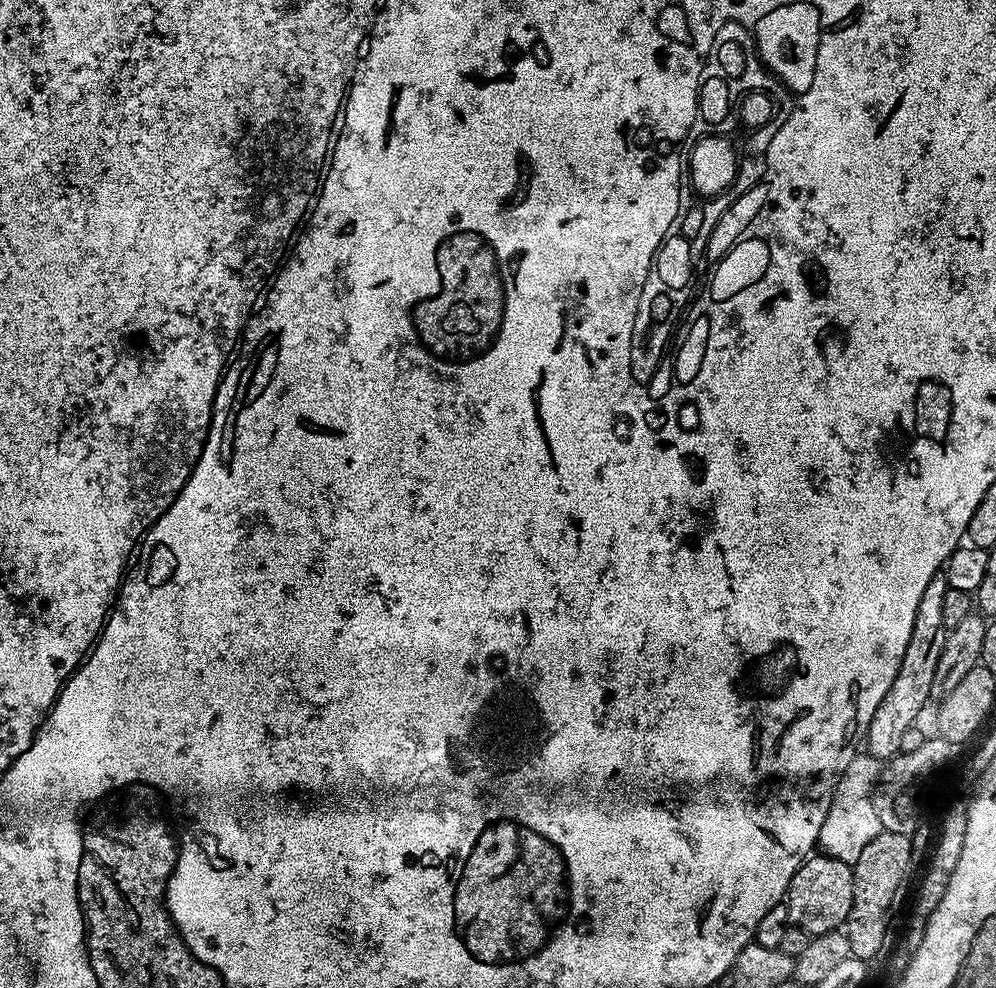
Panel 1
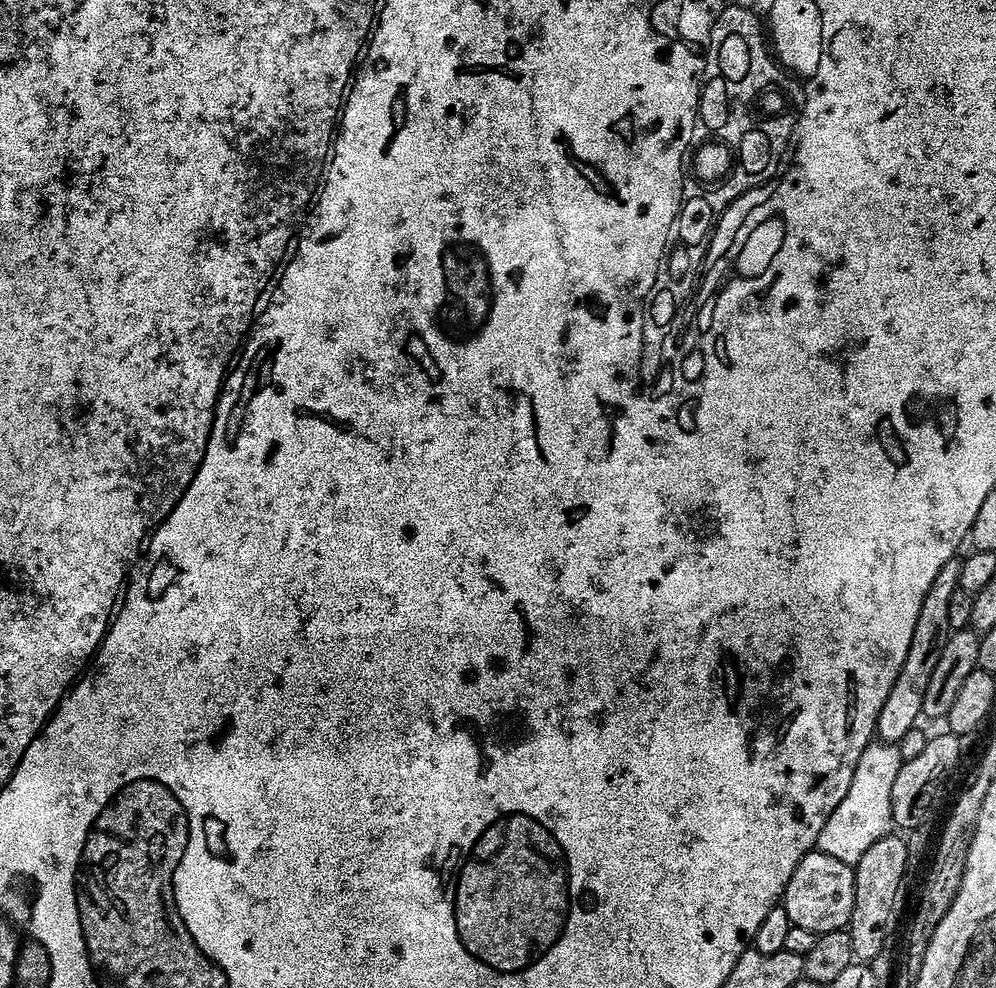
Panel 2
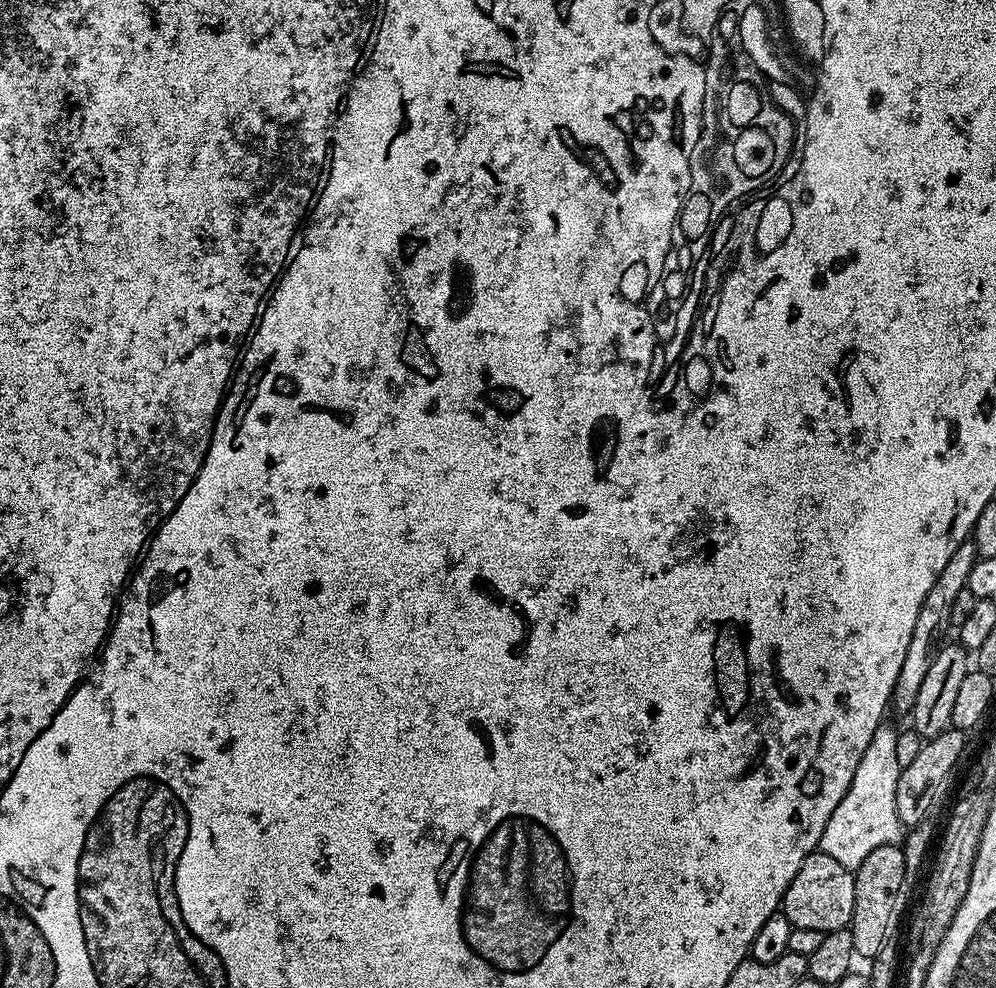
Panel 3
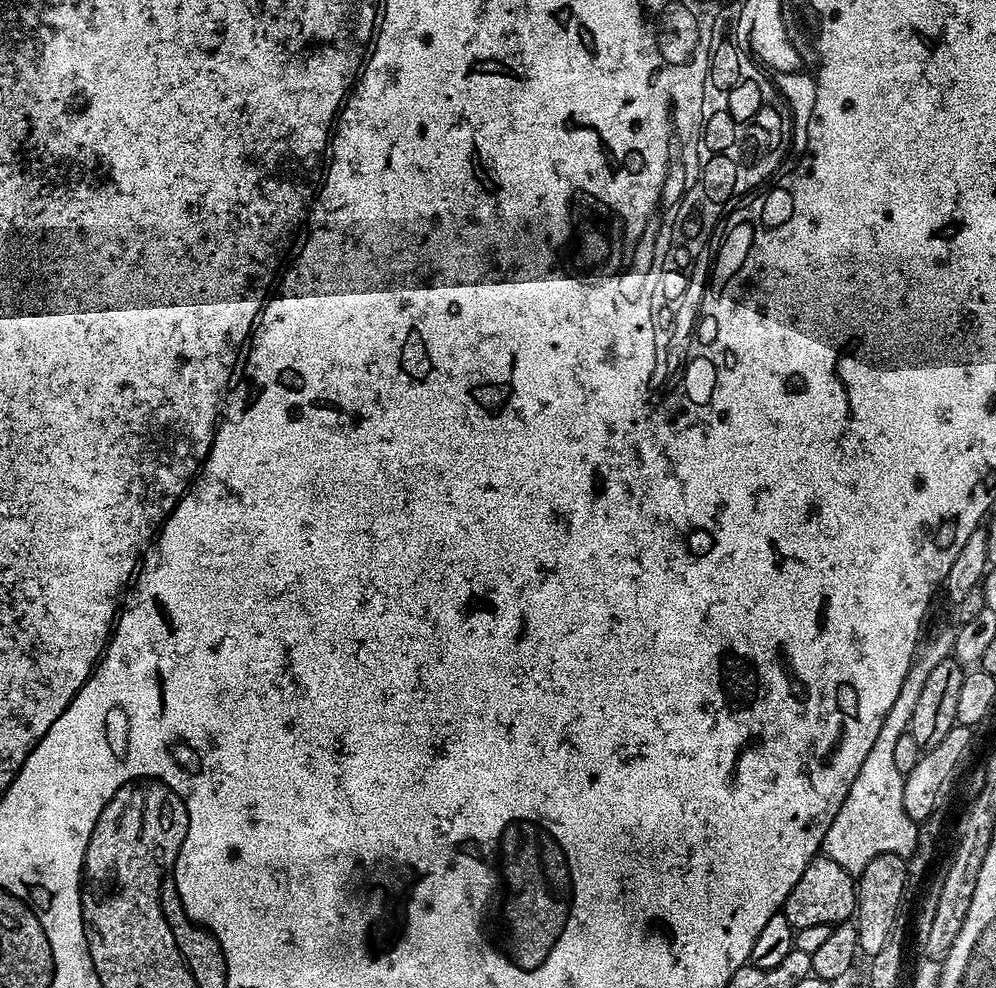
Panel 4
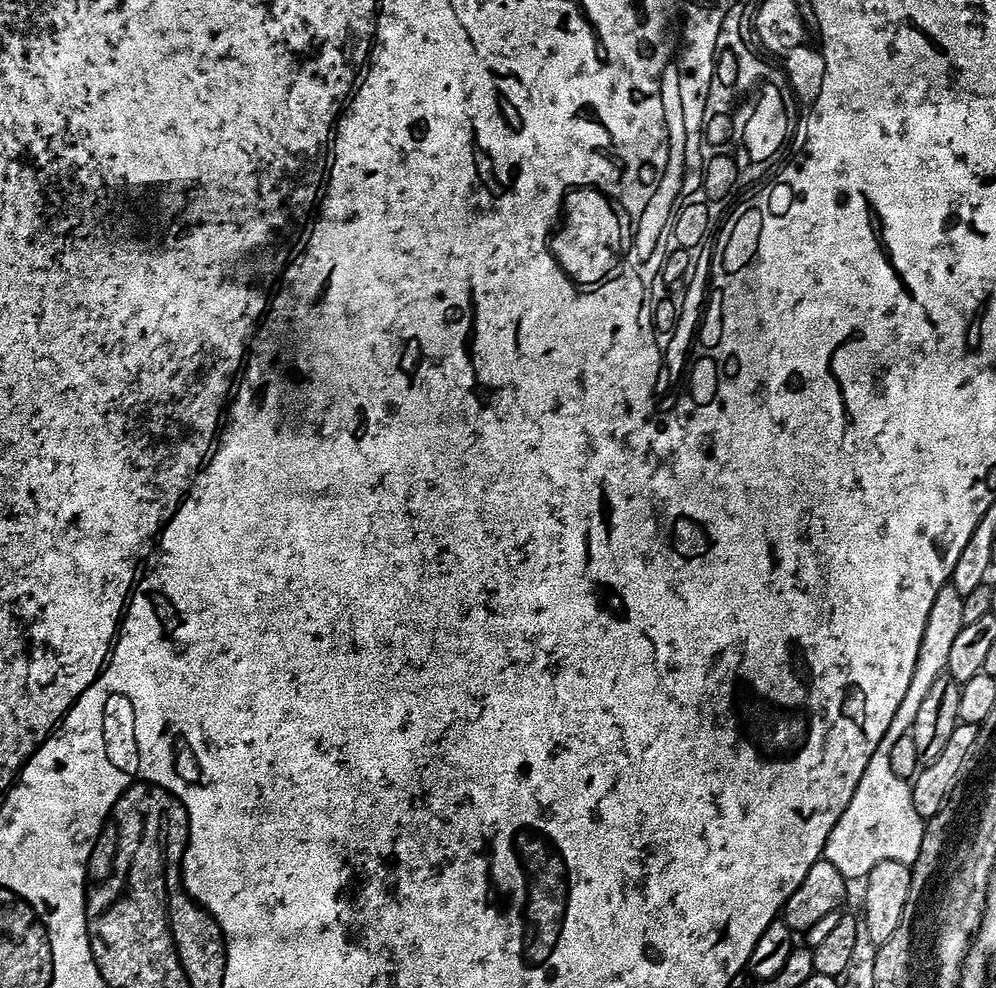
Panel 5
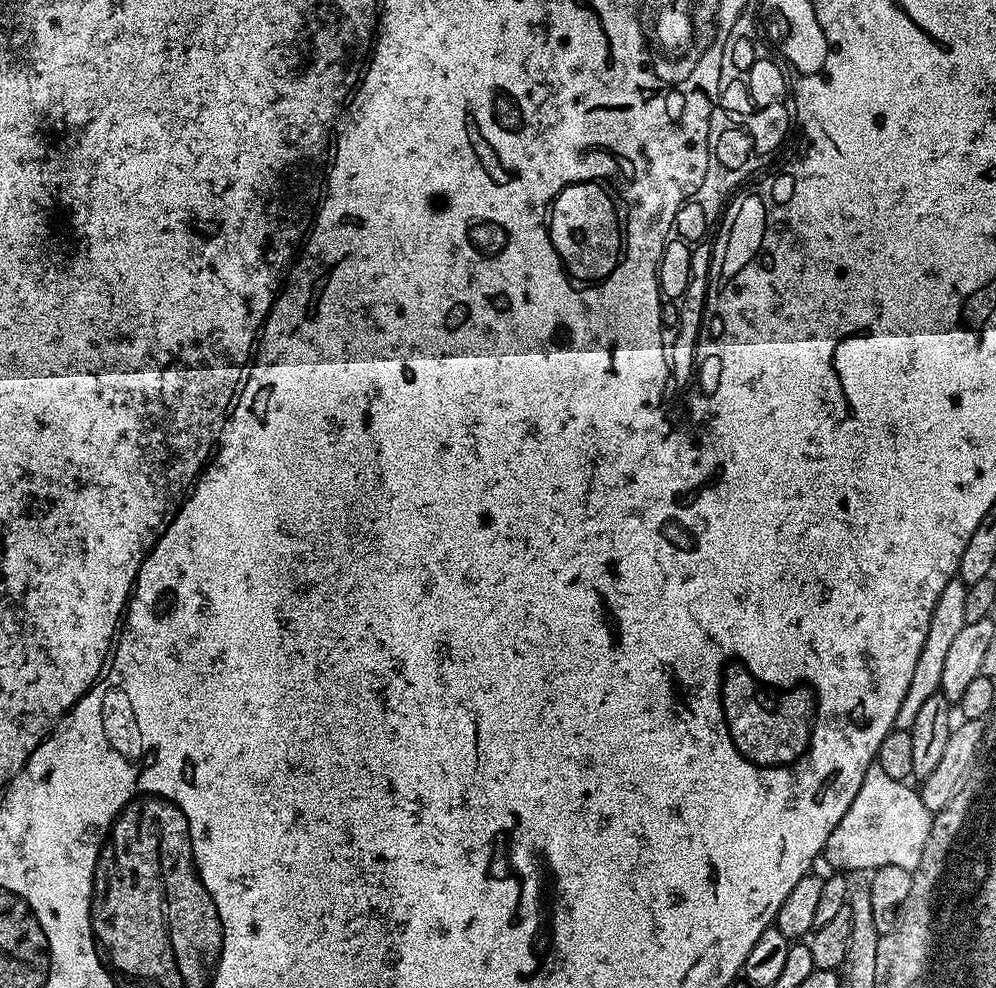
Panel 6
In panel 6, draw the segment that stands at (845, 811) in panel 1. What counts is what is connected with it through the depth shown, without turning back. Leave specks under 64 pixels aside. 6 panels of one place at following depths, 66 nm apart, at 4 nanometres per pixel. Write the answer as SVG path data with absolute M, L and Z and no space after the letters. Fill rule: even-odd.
M958 578L946 582L946 590L938 594L938 602L934 606L934 614L930 614L930 630L926 630L926 642L922 642L922 654L918 654L918 662L914 666L914 674L910 678L910 690L906 690L906 698L902 698L902 706L898 706L898 718L896 719L897 728L911 729L914 718L918 718L918 710L926 702L926 698L937 695L940 692L940 683L942 682L942 669L946 663L946 654L950 646L954 643L954 638L966 624L966 590L967 584L963 584ZM871 764L862 778L862 786L858 786L858 794L854 794L854 802L850 802L850 810L842 814L842 822L834 826L834 834L826 842L823 855L836 868L849 868L852 872L871 873L882 866L902 866L914 869L922 858L922 850L926 850L926 842L930 838L930 826L933 812L926 810L919 791L911 788L911 783L895 780L882 770L882 766Z

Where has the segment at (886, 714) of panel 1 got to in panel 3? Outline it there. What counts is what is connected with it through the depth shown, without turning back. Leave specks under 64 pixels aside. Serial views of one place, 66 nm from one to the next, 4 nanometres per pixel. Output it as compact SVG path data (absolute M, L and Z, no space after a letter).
M965 542L962 546L958 546L958 550L954 550L950 562L946 562L942 574L938 574L938 582L934 582L934 586L930 586L930 594L926 594L926 602L922 602L922 610L918 610L918 622L914 622L910 650L906 650L906 658L902 661L902 670L898 670L898 682L894 682L890 701L893 709L897 708L904 714L911 713L914 698L918 698L918 689L921 688L922 681L930 671L934 658L938 658L941 648L949 639L948 631L953 631L954 602L958 599L960 591L968 587L970 570L974 570L977 559L976 548L971 542Z

